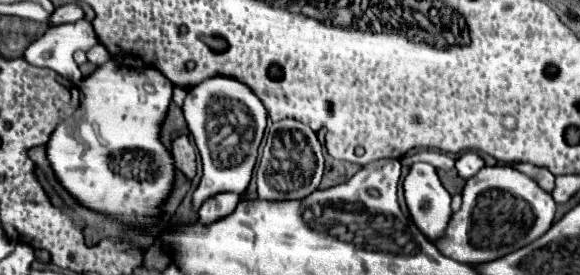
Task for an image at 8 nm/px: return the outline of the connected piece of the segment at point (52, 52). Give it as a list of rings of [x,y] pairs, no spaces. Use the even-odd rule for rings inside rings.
[[[78,20],[72,24],[52,26],[44,36],[28,46],[24,58],[30,64],[50,68],[70,82],[78,82],[82,78],[72,54],[76,50],[88,52],[94,46],[94,28],[88,20]]]

